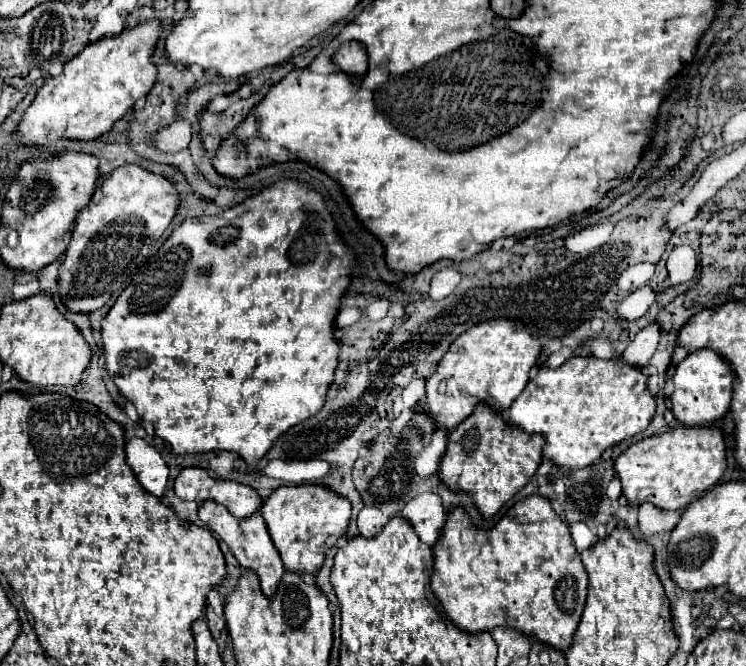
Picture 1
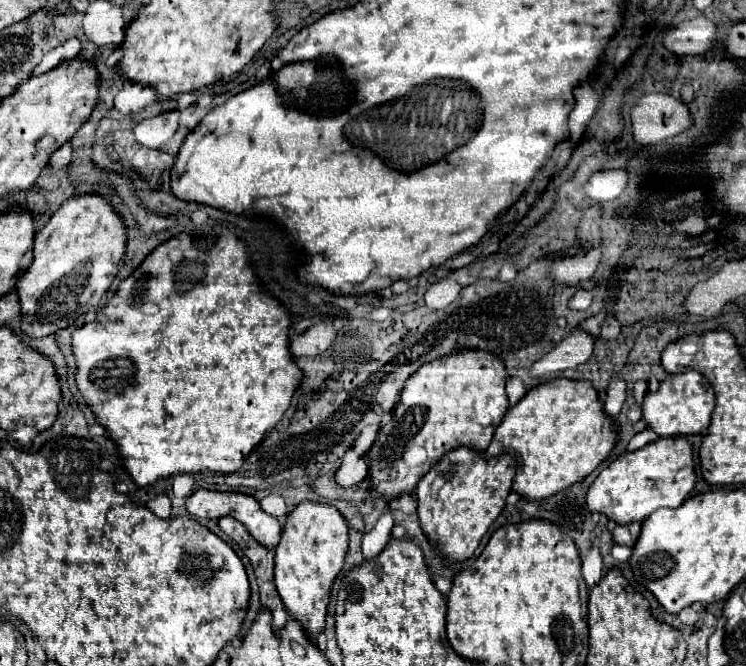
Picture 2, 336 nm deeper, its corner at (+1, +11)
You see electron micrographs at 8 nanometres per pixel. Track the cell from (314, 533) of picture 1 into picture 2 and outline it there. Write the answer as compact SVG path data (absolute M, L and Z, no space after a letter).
M301 502L283 526L283 536L275 548L275 586L293 620L301 622L307 638L317 644L317 636L325 628L331 586L345 564L347 554L347 522L333 506L319 502Z

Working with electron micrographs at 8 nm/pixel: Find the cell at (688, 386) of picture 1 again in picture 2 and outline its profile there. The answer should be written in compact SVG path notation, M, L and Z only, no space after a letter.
M685 372L677 376L667 376L661 382L661 388L655 394L645 394L641 410L647 428L653 430L657 436L689 436L689 434L703 434L707 430L711 412L715 404L715 392L709 388L709 382L699 372Z

